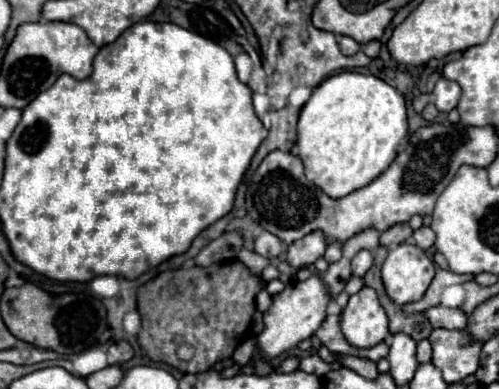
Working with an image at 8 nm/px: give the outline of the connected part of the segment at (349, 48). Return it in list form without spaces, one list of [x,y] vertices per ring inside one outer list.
[[[338,37],[338,45],[340,45],[340,51],[344,53],[344,55],[354,55],[354,53],[358,53],[360,51],[360,45],[352,39],[352,37]]]

